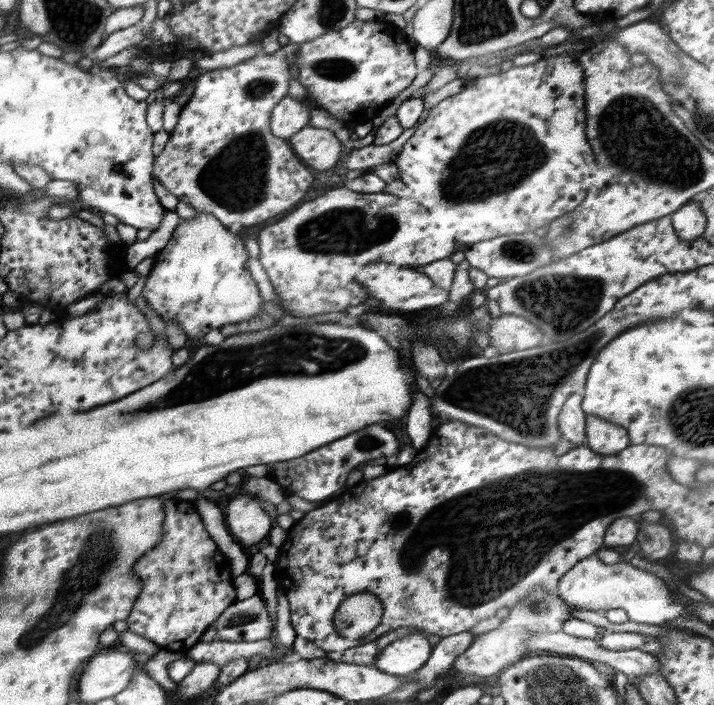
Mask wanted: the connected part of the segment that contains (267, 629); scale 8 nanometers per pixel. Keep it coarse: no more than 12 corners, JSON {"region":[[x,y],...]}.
{"region":[[260,594],[236,600],[216,639],[268,639],[275,626]]}

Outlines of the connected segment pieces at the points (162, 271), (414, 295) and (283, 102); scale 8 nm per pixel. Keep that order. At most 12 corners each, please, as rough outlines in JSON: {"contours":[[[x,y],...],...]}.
{"contours":[[[198,211],[140,295],[186,338],[262,310],[238,228]],[[368,262],[354,280],[388,313],[448,301],[415,266]],[[286,96],[274,105],[270,132],[289,139],[310,122],[310,106]]]}

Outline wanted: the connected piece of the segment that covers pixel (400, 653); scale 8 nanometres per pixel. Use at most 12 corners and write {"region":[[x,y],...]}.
{"region":[[413,632],[384,647],[373,667],[404,676],[430,658],[432,644]]}

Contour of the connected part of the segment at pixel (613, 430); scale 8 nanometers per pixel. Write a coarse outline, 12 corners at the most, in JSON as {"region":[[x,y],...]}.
{"region":[[587,416],[586,446],[616,455],[631,446],[624,428]]}

